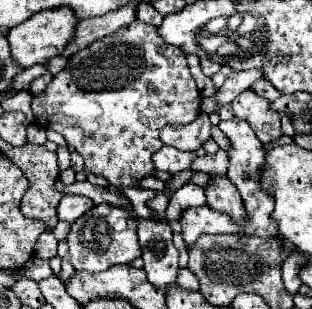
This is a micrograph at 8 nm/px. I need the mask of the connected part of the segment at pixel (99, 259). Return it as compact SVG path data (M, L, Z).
M99 204L89 210L89 214L83 214L77 218L77 222L71 224L69 232L69 256L71 264L77 272L103 272L117 264L131 264L135 258L141 256L141 246L137 240L137 224L129 216L127 210L115 208L109 204Z

